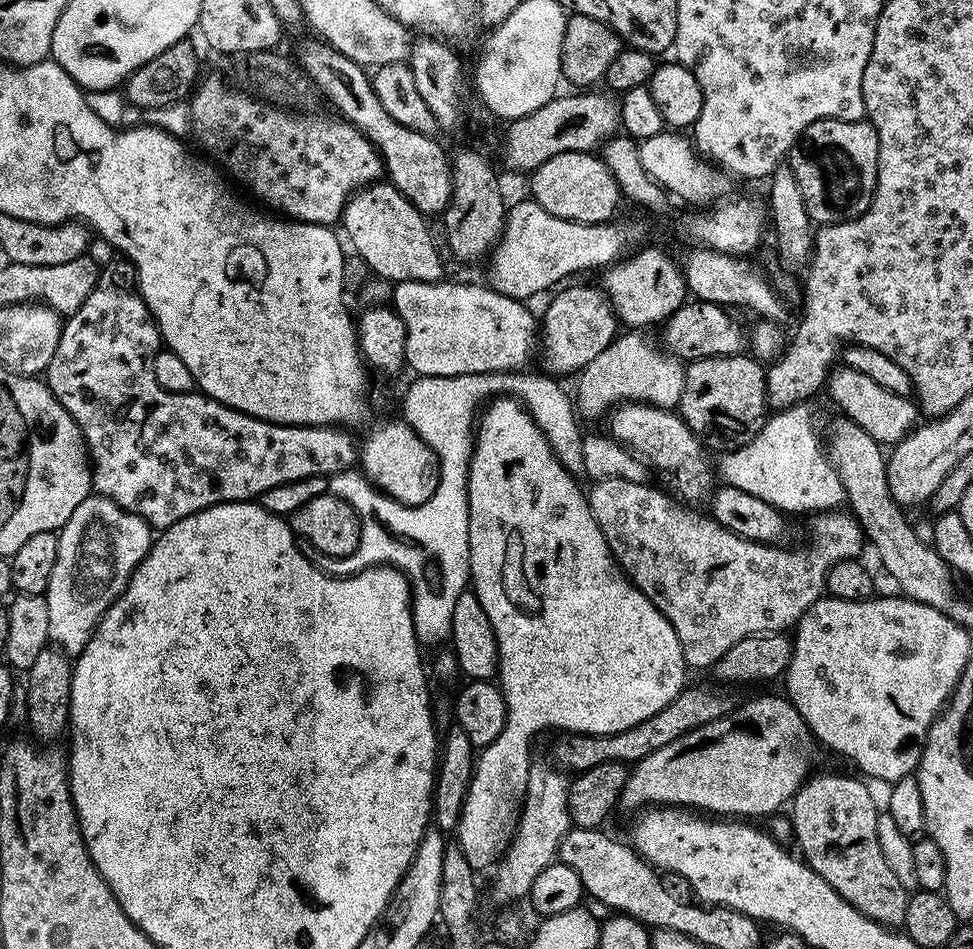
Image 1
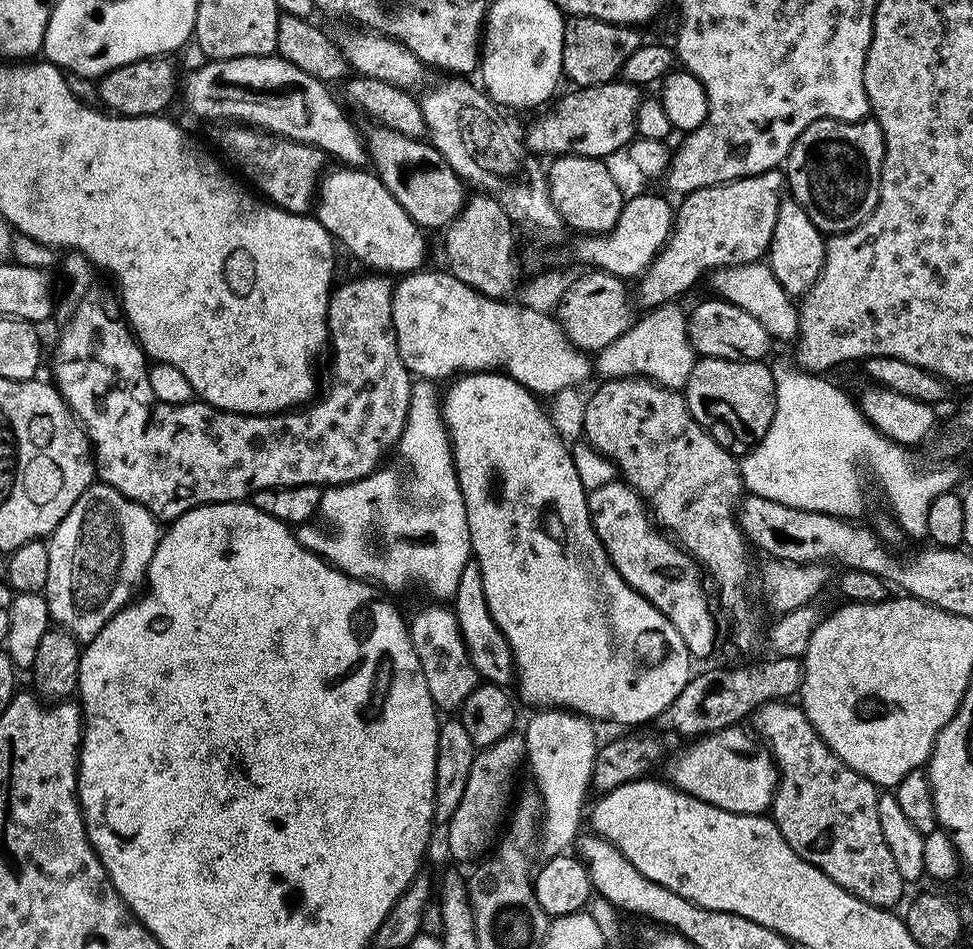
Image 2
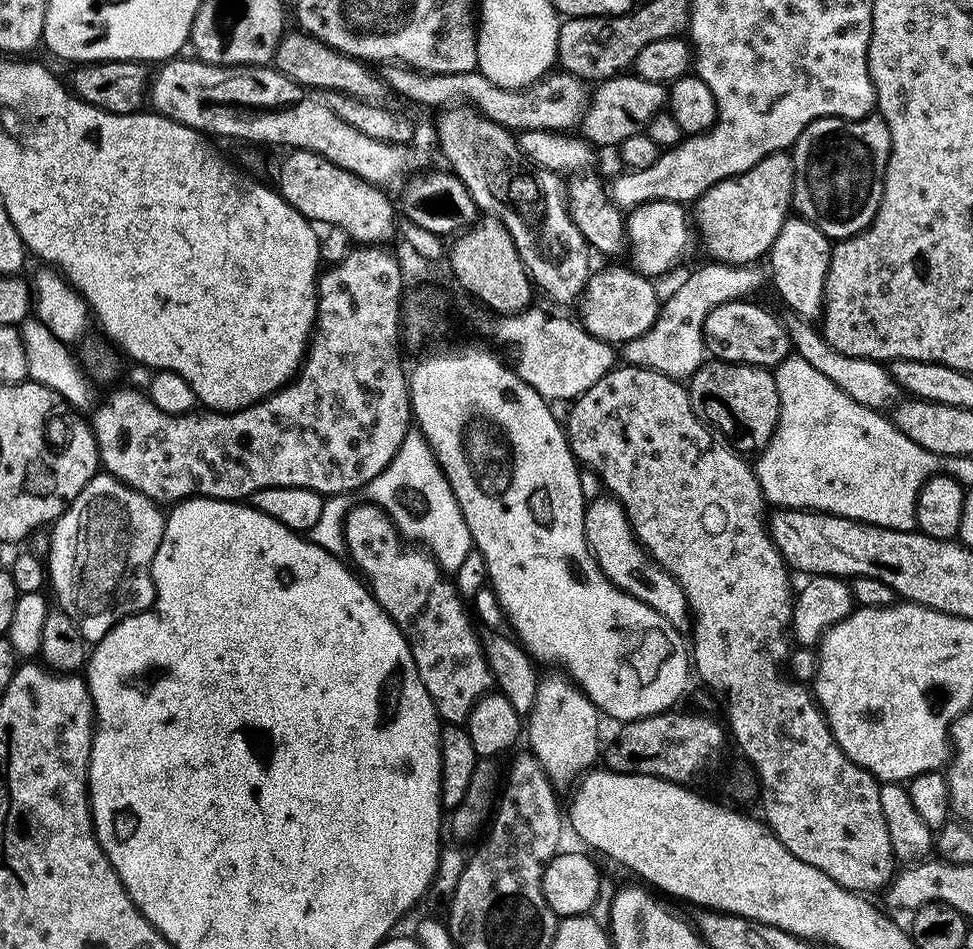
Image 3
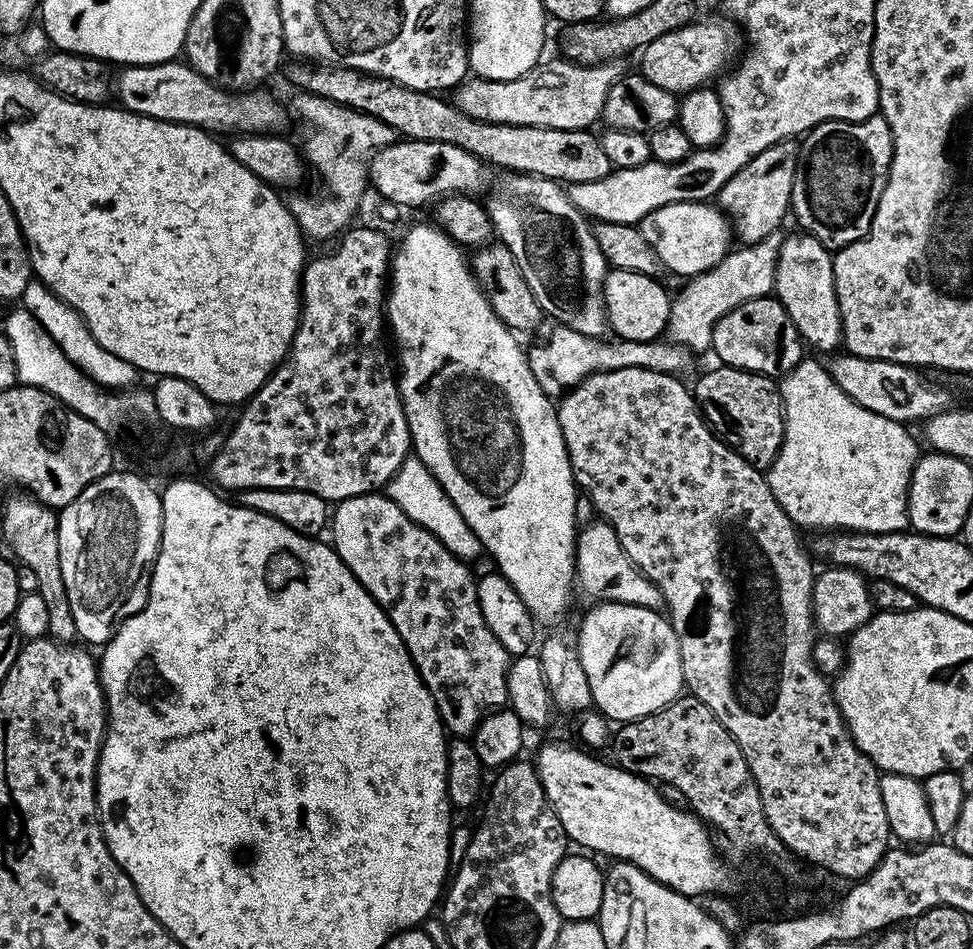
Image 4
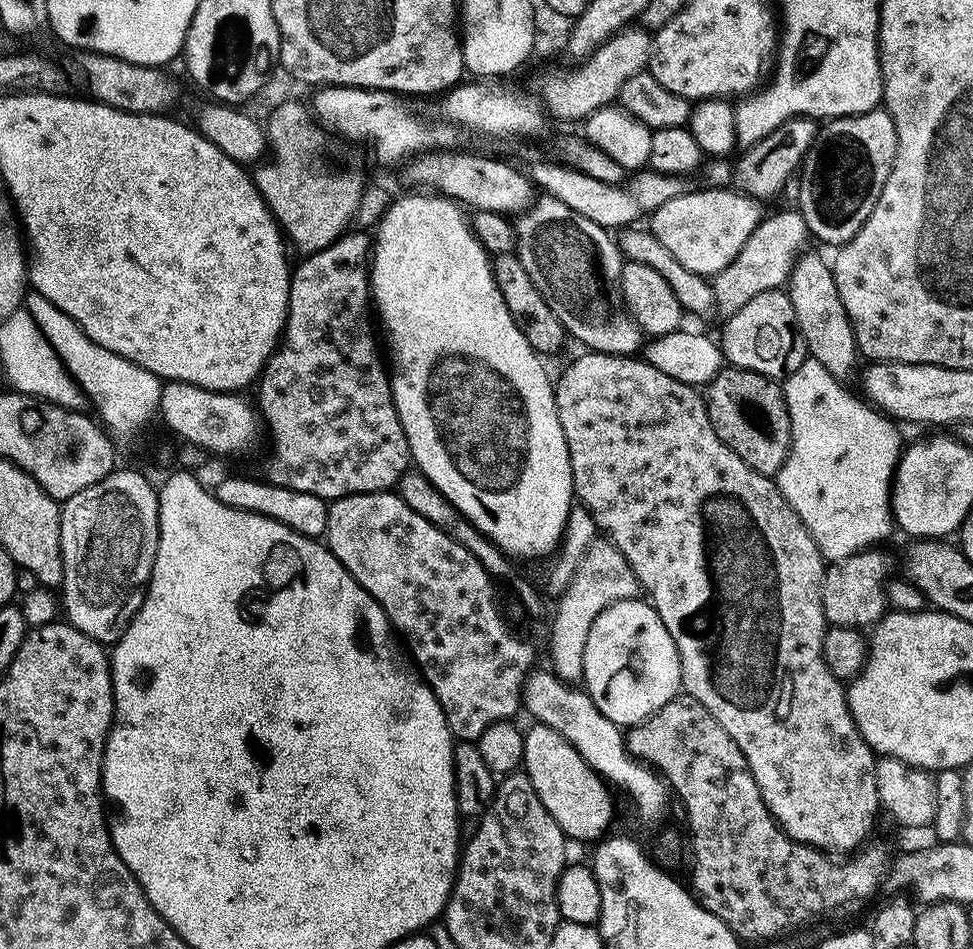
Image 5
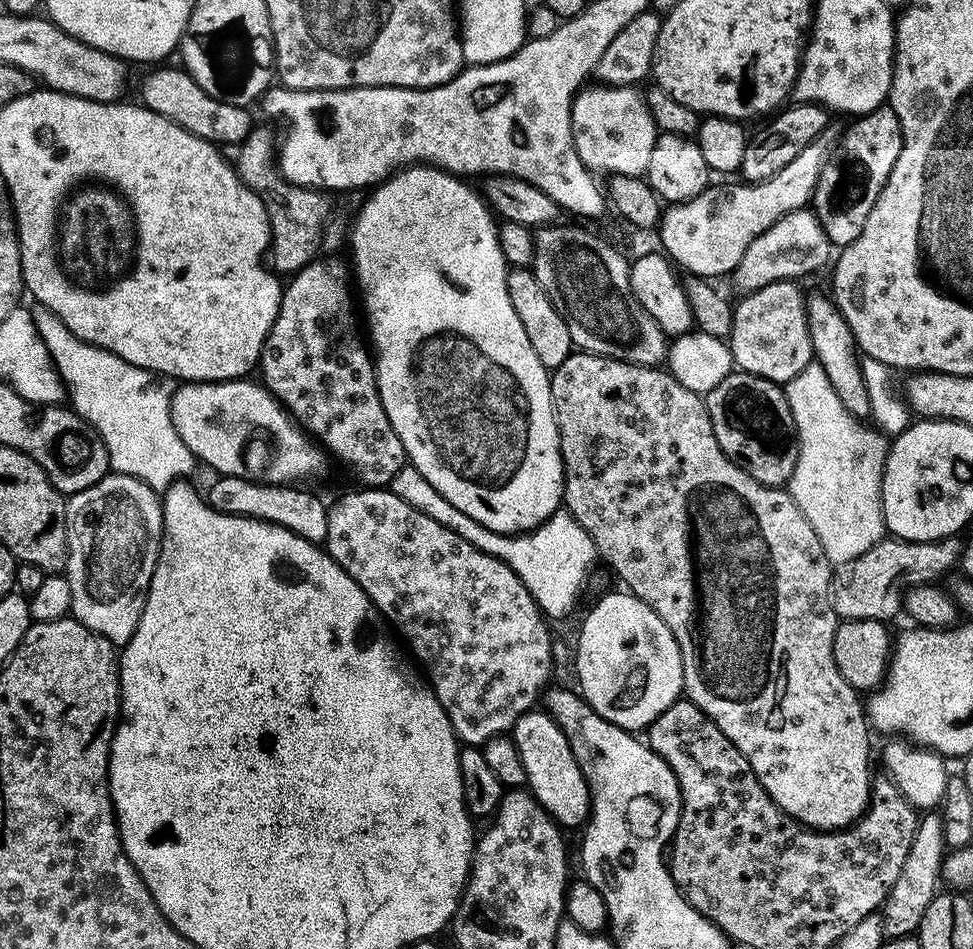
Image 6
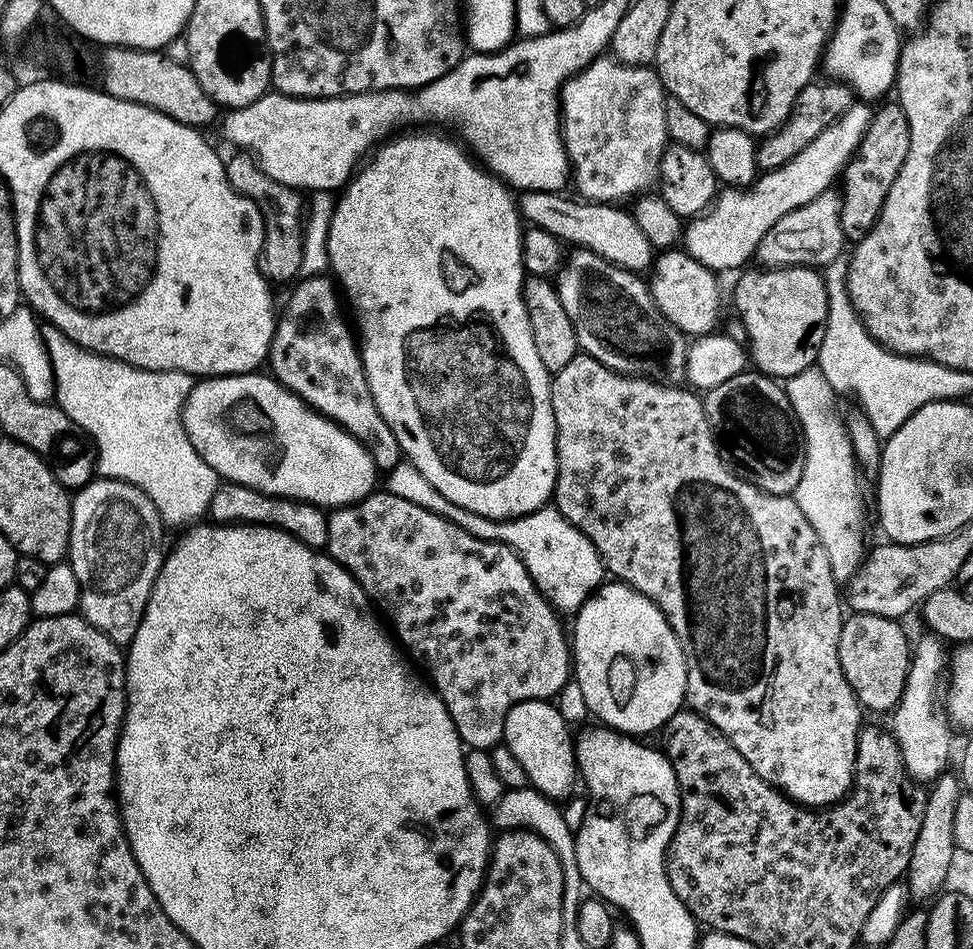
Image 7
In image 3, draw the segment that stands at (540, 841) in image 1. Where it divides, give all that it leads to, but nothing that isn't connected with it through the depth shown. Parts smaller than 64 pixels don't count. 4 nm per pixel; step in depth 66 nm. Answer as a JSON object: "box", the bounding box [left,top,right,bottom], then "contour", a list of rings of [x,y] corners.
{"box":[526,670,602,786],"contour":[[[560,670],[549,672],[552,672],[549,676],[539,677],[532,711],[526,716],[526,740],[528,736],[527,747],[544,767],[553,785],[561,786],[560,784],[566,783],[567,780],[575,781],[597,763],[595,760],[598,760],[602,752],[602,747],[600,748],[602,716],[571,676]]]}

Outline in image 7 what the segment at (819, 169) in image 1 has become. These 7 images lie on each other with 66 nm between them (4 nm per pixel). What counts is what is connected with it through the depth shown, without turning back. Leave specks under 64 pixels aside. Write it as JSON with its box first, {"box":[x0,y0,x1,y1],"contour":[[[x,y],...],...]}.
{"box":[840,103,910,242],"contour":[[[885,103],[885,108],[873,115],[864,140],[842,173],[844,192],[842,191],[840,202],[840,225],[845,241],[848,242],[862,239],[876,225],[878,214],[886,202],[886,194],[890,186],[894,186],[894,178],[898,178],[898,170],[902,170],[902,162],[906,162],[906,154],[910,150],[910,130],[906,114],[899,103],[891,103]]]}

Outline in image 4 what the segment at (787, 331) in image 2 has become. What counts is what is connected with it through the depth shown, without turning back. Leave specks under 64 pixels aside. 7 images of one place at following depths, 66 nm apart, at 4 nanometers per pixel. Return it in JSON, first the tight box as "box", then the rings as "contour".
{"box":[822,350,949,422],"contour":[[[837,350],[825,355],[822,360],[824,369],[830,374],[832,381],[842,389],[858,406],[870,410],[874,414],[882,414],[882,418],[909,422],[922,422],[935,412],[943,412],[949,407],[948,392],[931,384],[924,376],[919,376],[915,367],[906,364],[895,364],[889,360],[875,360],[854,356],[847,350]]]}

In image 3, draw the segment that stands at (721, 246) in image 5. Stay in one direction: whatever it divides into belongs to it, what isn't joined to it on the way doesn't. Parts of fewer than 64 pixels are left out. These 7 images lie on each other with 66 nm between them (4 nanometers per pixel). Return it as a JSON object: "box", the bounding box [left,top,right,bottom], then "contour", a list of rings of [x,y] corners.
{"box":[626,200,694,278],"contour":[[[655,200],[639,204],[626,216],[627,251],[632,251],[631,267],[641,276],[657,278],[668,272],[688,252],[692,240],[694,244],[694,228],[690,223],[689,213],[683,203],[674,200]]]}

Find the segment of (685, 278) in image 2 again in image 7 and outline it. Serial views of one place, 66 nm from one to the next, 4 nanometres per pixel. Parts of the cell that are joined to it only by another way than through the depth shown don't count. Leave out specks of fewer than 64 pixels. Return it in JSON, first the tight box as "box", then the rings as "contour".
{"box":[756,82,854,170],"contour":[[[813,82],[805,86],[802,94],[798,94],[796,104],[792,108],[788,121],[775,132],[763,137],[756,146],[756,166],[760,170],[780,168],[786,162],[790,162],[799,152],[806,150],[826,126],[830,126],[854,102],[854,93],[846,84],[839,82],[827,82],[819,84]]]}

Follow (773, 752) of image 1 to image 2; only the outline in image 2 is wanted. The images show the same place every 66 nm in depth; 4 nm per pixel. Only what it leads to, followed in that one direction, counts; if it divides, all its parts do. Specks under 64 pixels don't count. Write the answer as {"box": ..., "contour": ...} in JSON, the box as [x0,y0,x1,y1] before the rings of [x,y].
{"box":[667,726,782,816],"contour":[[[744,726],[706,732],[689,744],[692,745],[682,749],[668,764],[667,779],[673,788],[710,806],[718,806],[727,812],[740,812],[743,816],[759,816],[771,809],[782,776],[771,751],[764,746],[759,748]]]}

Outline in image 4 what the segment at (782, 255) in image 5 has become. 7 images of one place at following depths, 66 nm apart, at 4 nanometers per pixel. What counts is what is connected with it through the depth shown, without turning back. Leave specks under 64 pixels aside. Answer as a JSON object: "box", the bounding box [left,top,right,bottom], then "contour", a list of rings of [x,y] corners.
{"box":[666,234,781,353],"contour":[[[773,234],[757,244],[747,244],[729,251],[710,270],[691,277],[680,293],[675,293],[666,336],[676,345],[687,346],[693,353],[711,349],[714,326],[730,310],[754,298],[769,295],[776,287],[776,263],[781,237]]]}

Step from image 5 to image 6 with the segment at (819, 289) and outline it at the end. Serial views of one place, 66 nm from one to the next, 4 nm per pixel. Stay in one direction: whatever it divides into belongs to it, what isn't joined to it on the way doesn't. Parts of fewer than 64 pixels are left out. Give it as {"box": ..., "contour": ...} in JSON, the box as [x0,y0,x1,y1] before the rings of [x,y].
{"box":[807,292,872,421],"contour":[[[816,292],[807,297],[808,325],[810,326],[810,338],[812,339],[812,355],[815,363],[826,370],[826,378],[830,378],[830,386],[834,386],[834,394],[842,401],[842,406],[856,420],[867,421],[872,414],[870,406],[870,394],[866,390],[864,375],[860,369],[862,363],[861,353],[856,347],[856,341],[852,339],[850,326],[844,321],[844,315],[836,310],[831,295]]]}

